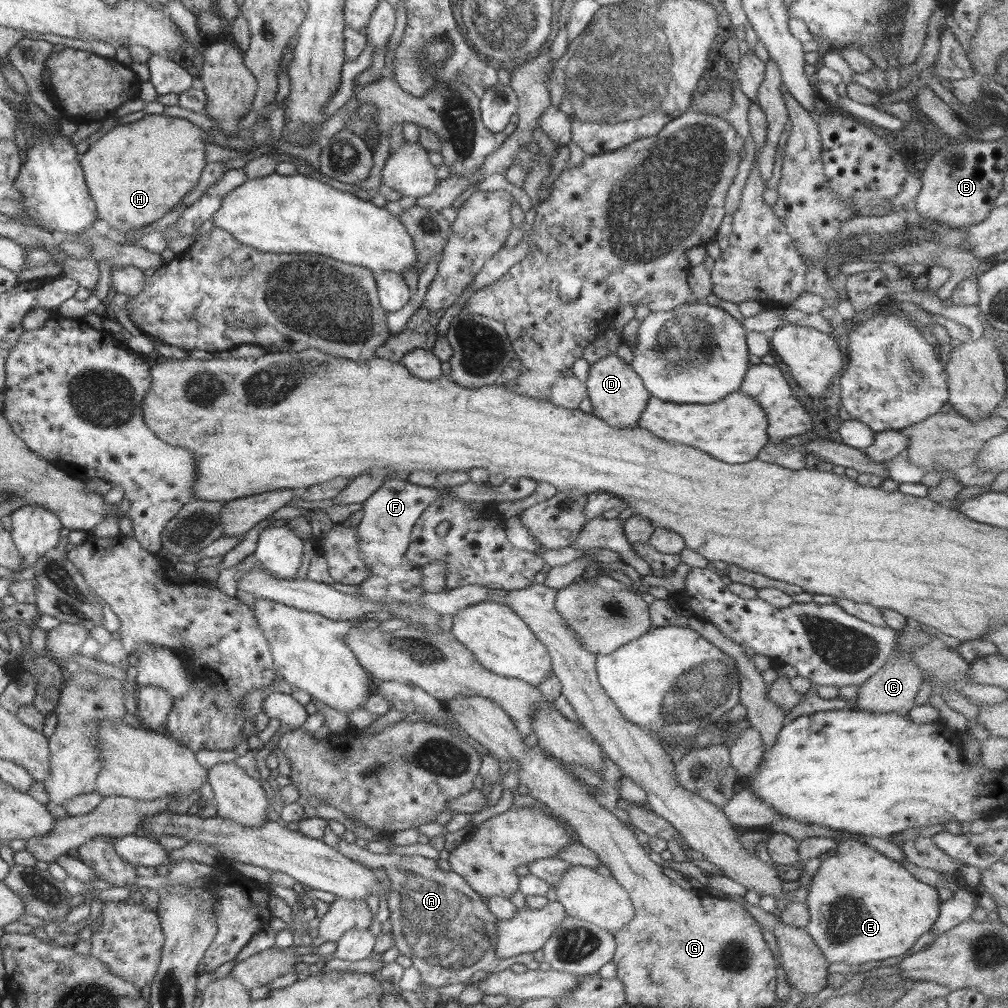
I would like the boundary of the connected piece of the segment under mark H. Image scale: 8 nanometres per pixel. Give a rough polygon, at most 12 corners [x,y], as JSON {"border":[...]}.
{"border":[[147,114],[80,156],[97,218],[128,232],[199,182],[206,134]]}

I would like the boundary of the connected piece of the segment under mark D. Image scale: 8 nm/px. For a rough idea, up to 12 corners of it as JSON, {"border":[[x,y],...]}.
{"border":[[616,353],[590,363],[593,414],[635,428],[651,398]]}

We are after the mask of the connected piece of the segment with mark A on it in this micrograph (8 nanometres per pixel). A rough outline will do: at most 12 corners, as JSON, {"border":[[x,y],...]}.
{"border":[[336,850],[392,883],[396,947],[426,985],[468,983],[497,955],[498,918],[418,854]]}

